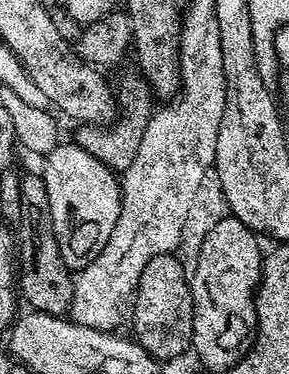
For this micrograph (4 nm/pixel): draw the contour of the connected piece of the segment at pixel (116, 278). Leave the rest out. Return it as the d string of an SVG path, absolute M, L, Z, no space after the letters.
M181 26L179 33L179 83L180 91L172 104L154 109L151 118L137 144L132 164L122 171L117 222L113 226L105 247L89 262L84 270L74 275L69 318L94 326L99 330L114 331L119 322L119 306L132 295L138 284L143 266L154 256L178 251L183 244L183 223L191 205L199 180L206 167L216 158L217 132L220 131L221 115L225 108L224 64L221 61L220 32L217 26Z

